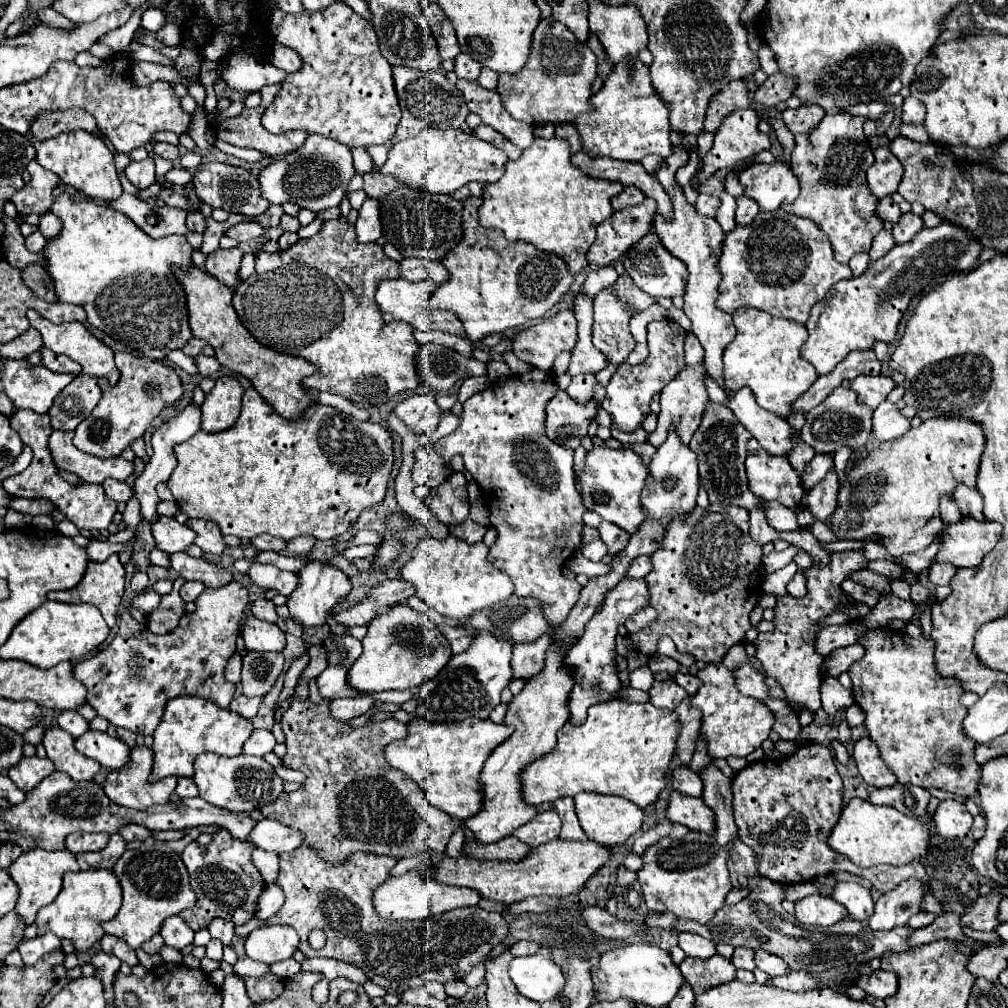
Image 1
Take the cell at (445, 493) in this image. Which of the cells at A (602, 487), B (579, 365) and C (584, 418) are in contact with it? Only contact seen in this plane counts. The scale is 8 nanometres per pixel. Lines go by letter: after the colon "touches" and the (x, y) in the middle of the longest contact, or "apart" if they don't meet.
A: apart
B: apart
C: apart

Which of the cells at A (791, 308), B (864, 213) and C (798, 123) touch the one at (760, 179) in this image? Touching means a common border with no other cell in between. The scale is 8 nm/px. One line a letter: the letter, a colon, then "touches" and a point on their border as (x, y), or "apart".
A: touches (771, 211)
B: touches (798, 184)
C: apart

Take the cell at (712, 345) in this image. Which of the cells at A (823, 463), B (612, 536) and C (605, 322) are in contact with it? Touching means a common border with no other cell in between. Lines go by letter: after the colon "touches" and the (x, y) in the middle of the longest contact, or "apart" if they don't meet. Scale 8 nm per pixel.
A: apart
B: apart
C: apart

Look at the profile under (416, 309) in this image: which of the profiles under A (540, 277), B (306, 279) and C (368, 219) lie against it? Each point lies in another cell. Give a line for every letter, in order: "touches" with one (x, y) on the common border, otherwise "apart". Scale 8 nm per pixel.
A: touches (448, 310)
B: touches (381, 310)
C: apart

